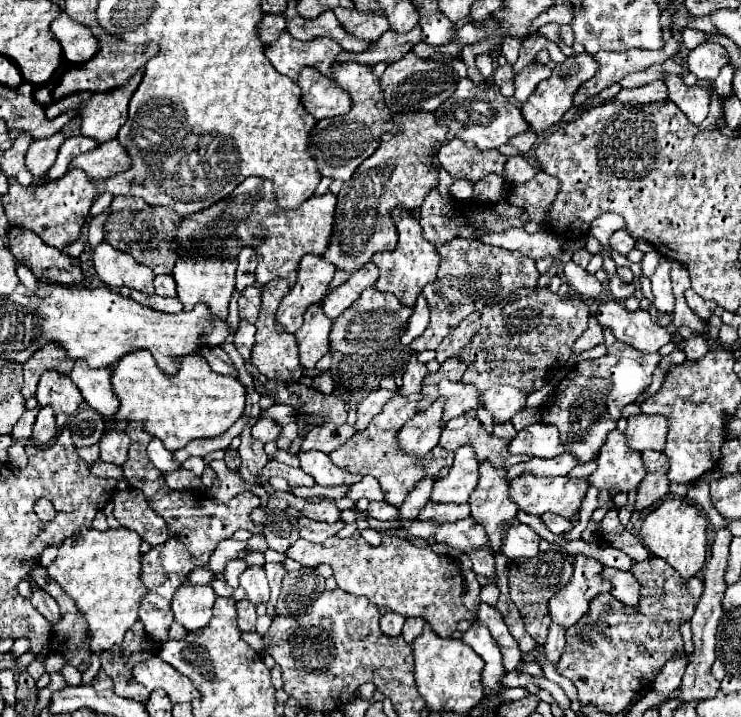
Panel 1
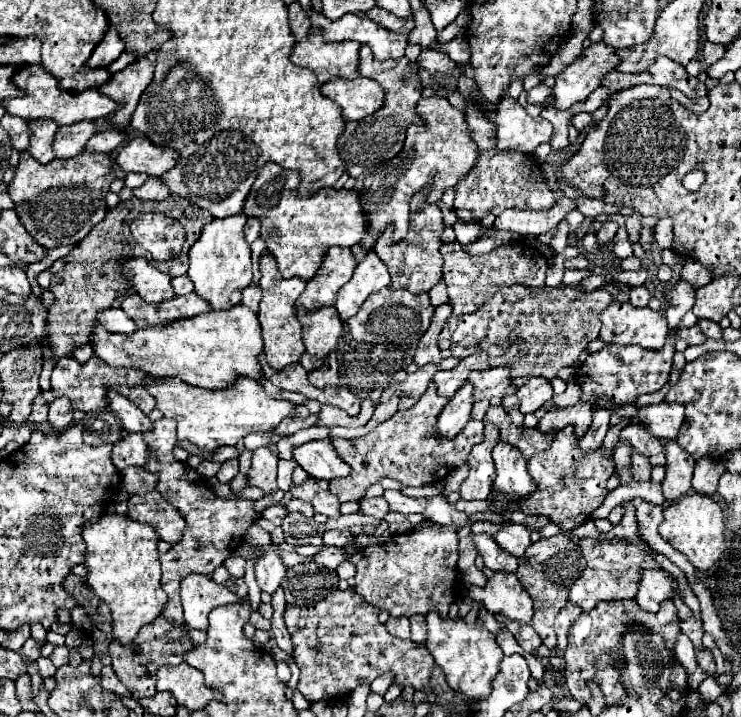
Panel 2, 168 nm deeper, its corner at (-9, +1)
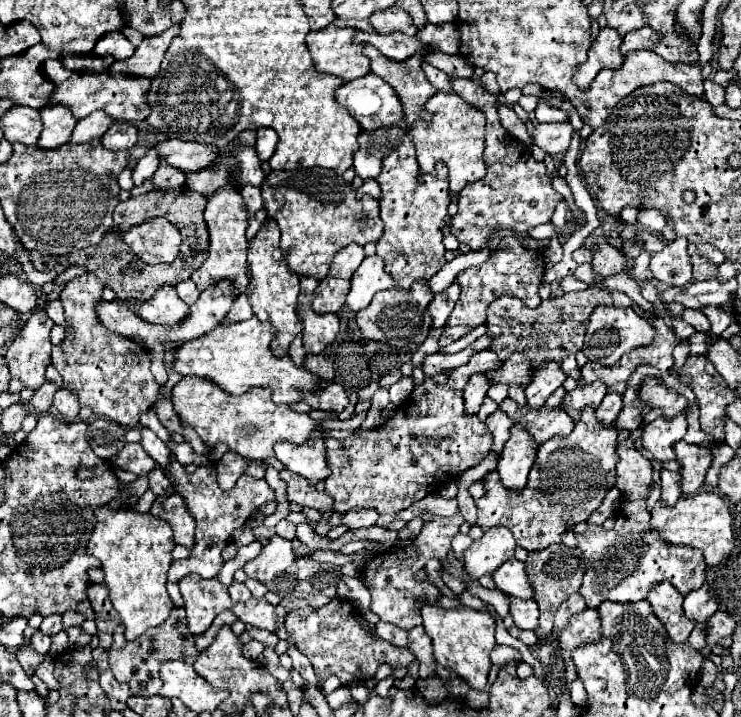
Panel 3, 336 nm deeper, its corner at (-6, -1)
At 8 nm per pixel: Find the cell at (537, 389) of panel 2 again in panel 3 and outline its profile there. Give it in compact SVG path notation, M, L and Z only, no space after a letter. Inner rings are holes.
M543 362L543 366L539 366L535 370L533 380L525 388L527 406L529 408L541 408L545 404L545 400L565 382L565 378L567 376L565 376L561 364L557 364L557 362Z

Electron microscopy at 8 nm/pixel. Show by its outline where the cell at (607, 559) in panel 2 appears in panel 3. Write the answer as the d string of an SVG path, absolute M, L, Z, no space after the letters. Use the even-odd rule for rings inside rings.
M623 440L617 448L617 482L615 488L623 494L621 506L615 512L615 526L605 530L603 526L589 526L585 532L577 534L577 548L583 552L587 570L579 594L583 594L587 608L597 608L603 600L611 602L637 602L647 598L651 586L669 580L681 594L689 594L705 584L703 554L691 550L689 546L671 546L663 542L655 530L651 530L651 512L647 510L647 494L651 484L653 466L643 458L633 440Z

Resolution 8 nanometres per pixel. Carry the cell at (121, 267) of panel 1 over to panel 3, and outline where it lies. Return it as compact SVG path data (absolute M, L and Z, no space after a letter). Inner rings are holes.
M163 286L151 300L143 302L139 316L161 326L177 326L179 322L183 322L183 318L187 318L187 310L189 306L177 296L175 288Z

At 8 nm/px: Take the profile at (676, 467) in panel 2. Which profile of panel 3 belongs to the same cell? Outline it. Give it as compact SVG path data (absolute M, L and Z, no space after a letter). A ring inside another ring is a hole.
M679 440L675 444L677 460L683 464L681 468L681 488L685 494L695 494L705 484L705 474L711 468L713 454L709 448L687 444L685 440Z

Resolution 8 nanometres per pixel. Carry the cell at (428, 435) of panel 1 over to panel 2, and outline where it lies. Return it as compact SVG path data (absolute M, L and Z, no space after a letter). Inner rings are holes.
M466 382L438 416L436 428L442 438L454 438L466 426L466 422L470 420L472 402L472 384Z

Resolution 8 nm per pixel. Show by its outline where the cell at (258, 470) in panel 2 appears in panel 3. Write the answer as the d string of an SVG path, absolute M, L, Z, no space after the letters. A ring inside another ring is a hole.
M173 460L169 464L169 468L167 468L165 474L171 480L171 484L175 486L175 492L185 498L185 504L187 504L189 512L199 522L199 542L191 548L191 558L187 558L187 560L175 560L171 564L169 580L167 580L167 590L169 590L169 596L171 596L173 604L175 606L183 606L183 598L179 596L177 582L183 576L191 574L191 572L197 572L203 578L217 576L219 570L221 570L221 566L223 566L221 552L229 544L227 540L229 540L231 532L235 528L241 528L257 512L257 508L261 504L274 501L275 496L273 496L273 490L267 486L265 480L257 480L257 478L251 478L247 474L235 484L235 488L221 490L219 484L217 484L217 470L209 468L209 466L199 466L193 474L189 474L179 462Z

